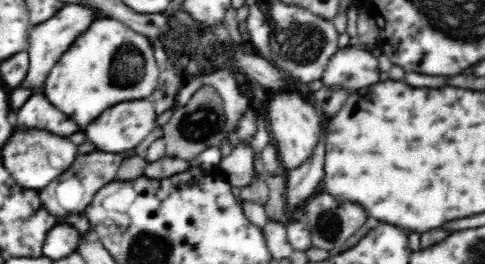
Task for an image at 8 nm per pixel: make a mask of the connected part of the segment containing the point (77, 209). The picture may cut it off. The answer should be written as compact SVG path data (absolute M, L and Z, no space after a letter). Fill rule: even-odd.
M94 150L91 154L78 155L74 164L64 173L60 173L44 188L38 190L40 205L54 217L67 220L70 215L80 215L86 206L92 202L95 192L106 182L116 178L119 166L124 158L118 153L108 153Z

